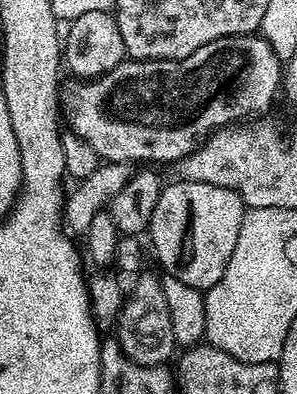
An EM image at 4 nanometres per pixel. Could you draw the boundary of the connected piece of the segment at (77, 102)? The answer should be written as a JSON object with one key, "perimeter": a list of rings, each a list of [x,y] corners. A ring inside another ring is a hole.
{"perimeter":[[[262,34],[230,35],[201,45],[201,49],[197,49],[197,53],[189,53],[189,57],[184,59],[133,59],[127,57],[99,79],[71,77],[68,80],[68,83],[66,80],[59,88],[62,118],[65,120],[66,126],[67,123],[71,126],[68,128],[74,135],[81,137],[81,141],[86,141],[89,144],[89,149],[93,149],[100,160],[109,163],[130,163],[132,165],[159,165],[155,163],[171,163],[171,165],[175,165],[186,155],[192,155],[211,132],[220,131],[222,127],[238,125],[250,120],[252,117],[259,117],[264,113],[270,112],[267,110],[270,109],[271,102],[275,99],[275,94],[280,94],[281,91],[281,60],[277,57],[277,53],[273,53],[273,49],[267,44]]]}

